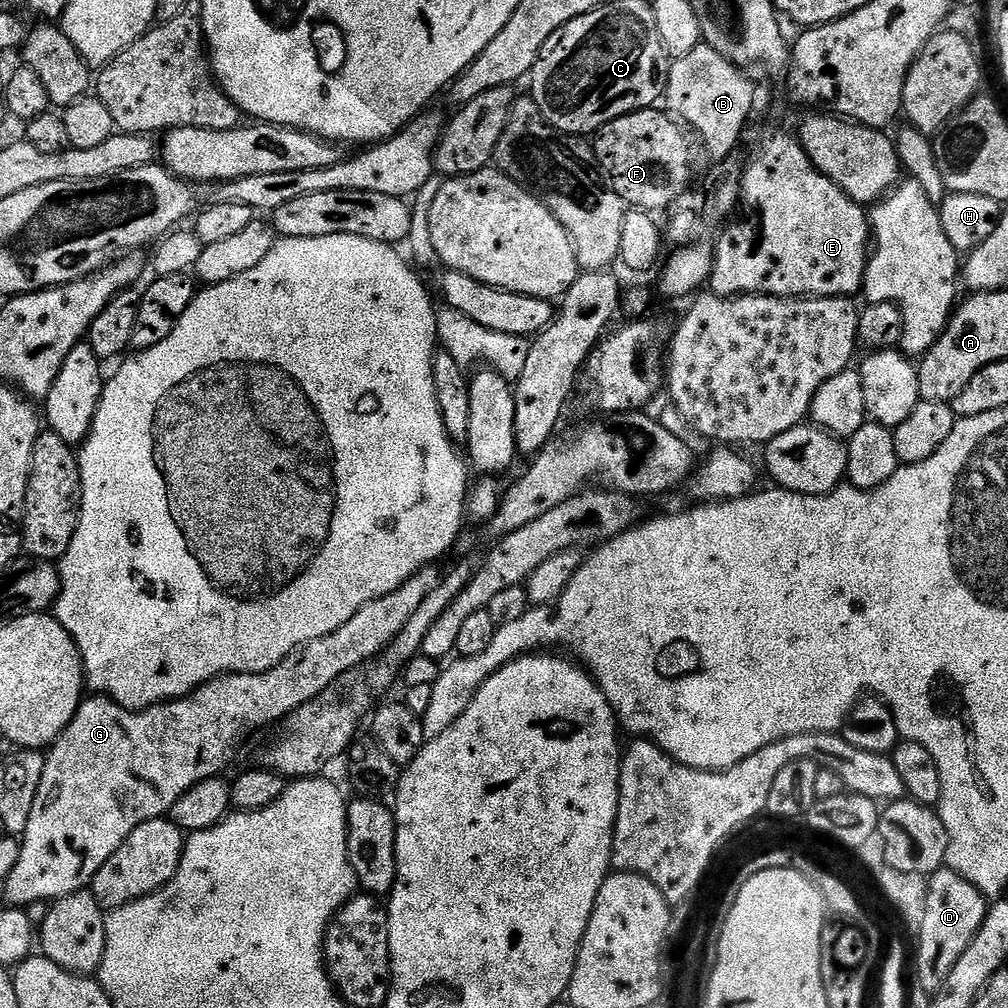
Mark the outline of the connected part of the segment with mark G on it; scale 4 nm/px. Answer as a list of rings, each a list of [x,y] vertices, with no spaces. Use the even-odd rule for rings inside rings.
[[[429,566],[423,568],[420,572],[416,572],[407,582],[400,584],[398,590],[394,590],[374,602],[366,602],[366,606],[362,606],[362,610],[358,610],[358,614],[354,614],[354,618],[350,618],[350,622],[338,626],[338,630],[334,630],[334,634],[326,634],[326,638],[314,638],[314,642],[294,649],[290,655],[282,658],[282,662],[278,666],[274,666],[265,672],[229,672],[223,676],[215,676],[214,679],[207,680],[200,687],[195,688],[190,695],[184,696],[180,700],[169,700],[162,704],[154,704],[151,708],[139,710],[123,708],[122,705],[115,704],[104,694],[89,695],[81,703],[80,709],[76,711],[74,718],[66,726],[64,735],[55,744],[51,745],[50,751],[47,753],[42,770],[42,782],[38,786],[38,794],[34,798],[34,810],[30,810],[30,822],[26,822],[26,830],[20,840],[17,865],[14,866],[13,872],[2,884],[4,896],[8,899],[5,901],[12,906],[27,906],[43,900],[55,902],[61,900],[64,896],[85,891],[91,885],[94,874],[98,874],[98,870],[102,870],[102,862],[106,862],[106,858],[110,858],[110,854],[114,854],[114,850],[118,850],[118,846],[122,846],[122,842],[136,827],[147,820],[167,817],[168,811],[174,806],[174,802],[178,802],[178,798],[182,798],[182,794],[186,794],[186,790],[190,790],[190,786],[208,780],[212,776],[220,776],[223,773],[223,768],[235,758],[236,747],[239,746],[240,740],[246,739],[255,728],[264,728],[267,724],[279,725],[291,712],[297,712],[298,709],[309,704],[314,698],[318,698],[324,692],[329,691],[335,685],[332,684],[335,680],[342,679],[347,672],[353,671],[352,673],[355,673],[361,666],[375,660],[385,648],[389,648],[394,642],[394,638],[410,622],[414,610],[418,610],[418,606],[422,602],[426,602],[426,594],[430,594],[430,590],[434,590],[440,585],[442,572],[441,569],[438,569],[439,567]]]

